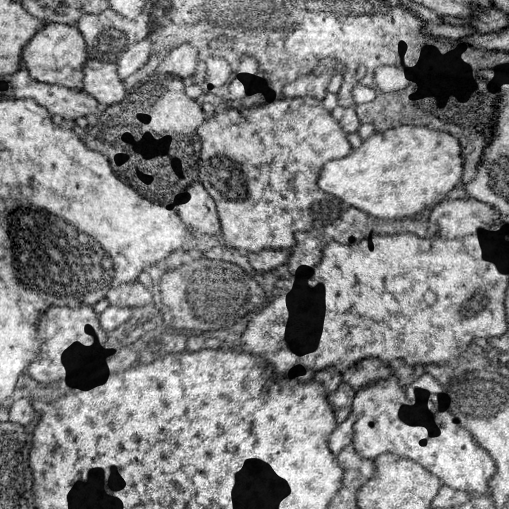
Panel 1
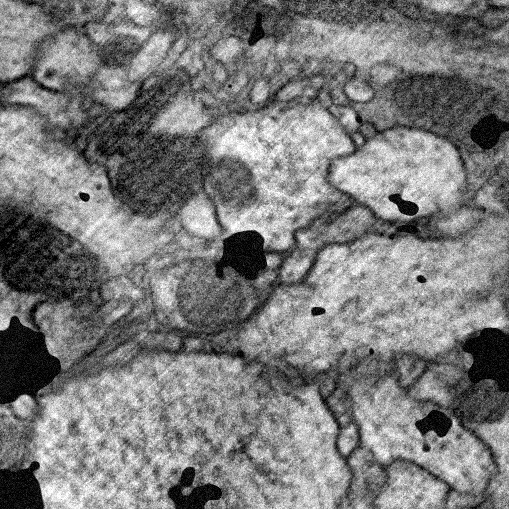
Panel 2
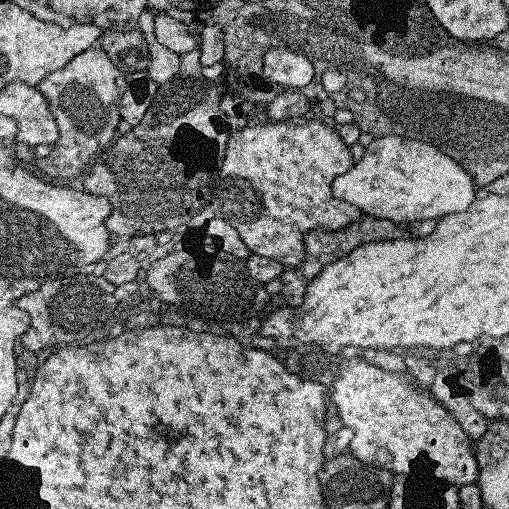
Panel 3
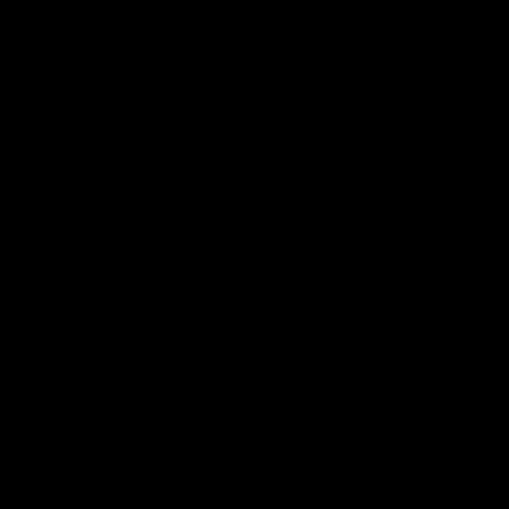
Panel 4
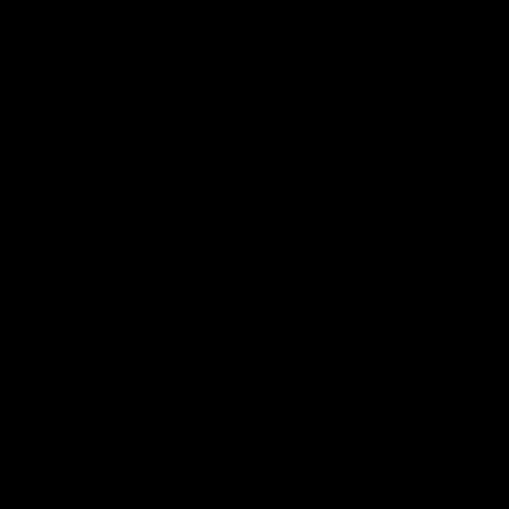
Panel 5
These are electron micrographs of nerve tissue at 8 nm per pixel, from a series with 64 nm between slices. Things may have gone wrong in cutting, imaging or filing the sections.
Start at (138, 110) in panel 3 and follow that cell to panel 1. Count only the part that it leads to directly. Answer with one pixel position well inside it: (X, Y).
(101, 82)

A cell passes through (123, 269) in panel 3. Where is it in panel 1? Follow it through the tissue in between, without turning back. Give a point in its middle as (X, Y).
(126, 296)

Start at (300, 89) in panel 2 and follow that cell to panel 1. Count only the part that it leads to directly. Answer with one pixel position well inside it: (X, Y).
(316, 86)

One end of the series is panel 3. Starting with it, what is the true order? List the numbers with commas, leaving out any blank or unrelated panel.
3, 2, 1

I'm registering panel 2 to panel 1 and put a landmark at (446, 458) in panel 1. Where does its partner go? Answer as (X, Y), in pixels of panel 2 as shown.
(451, 464)

